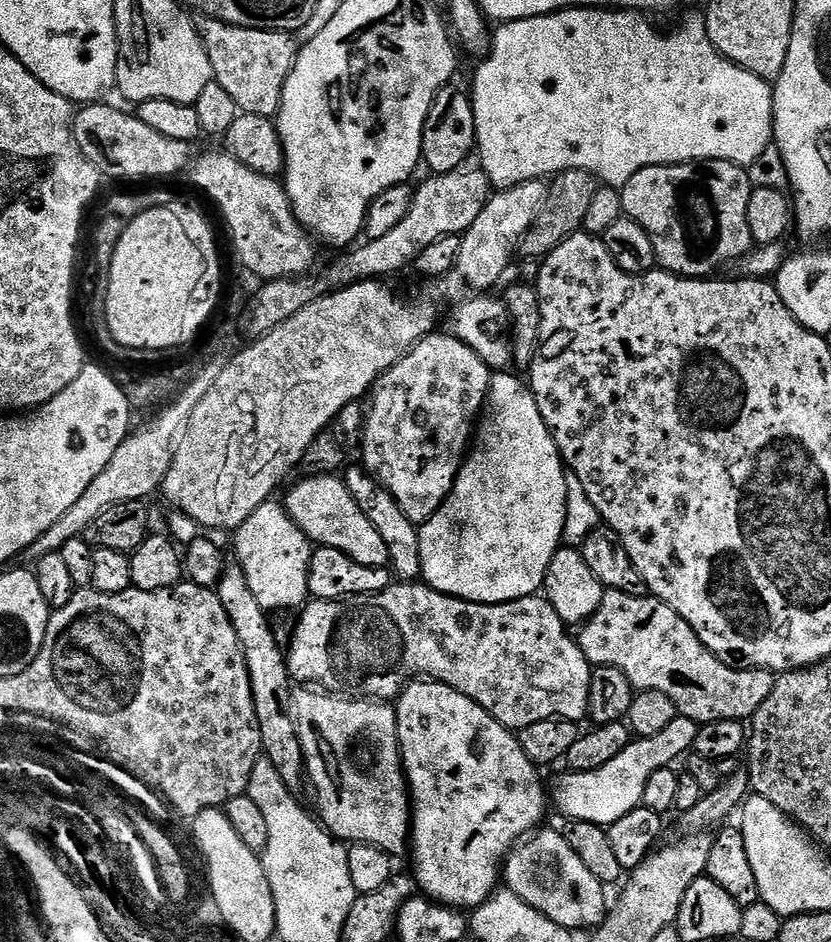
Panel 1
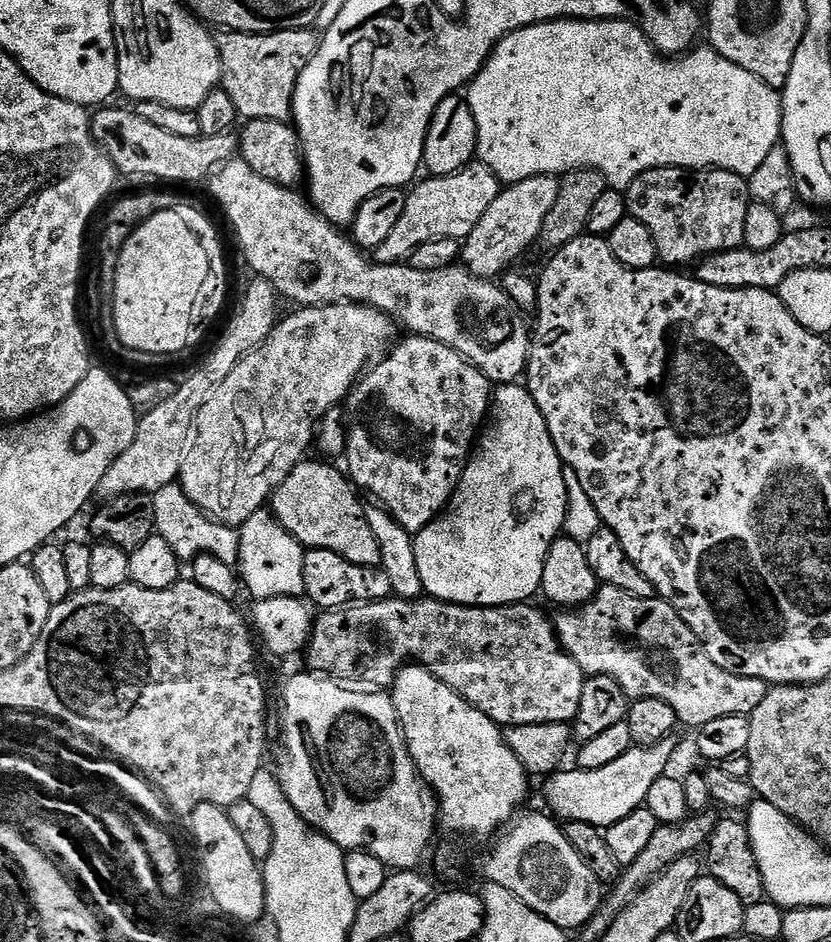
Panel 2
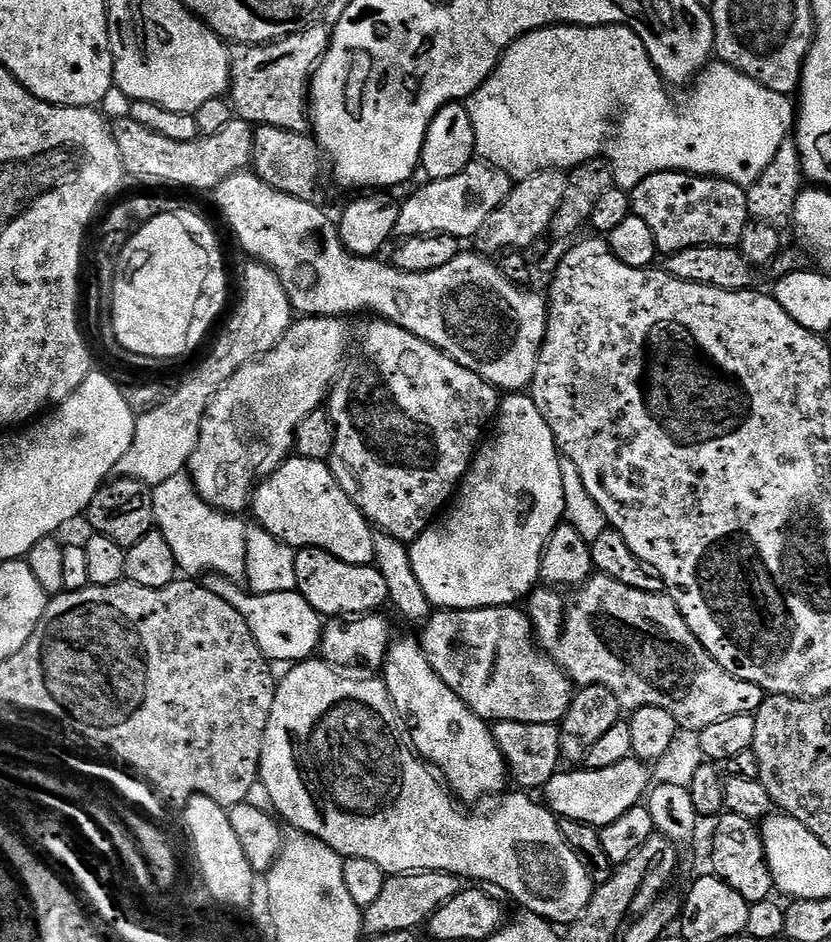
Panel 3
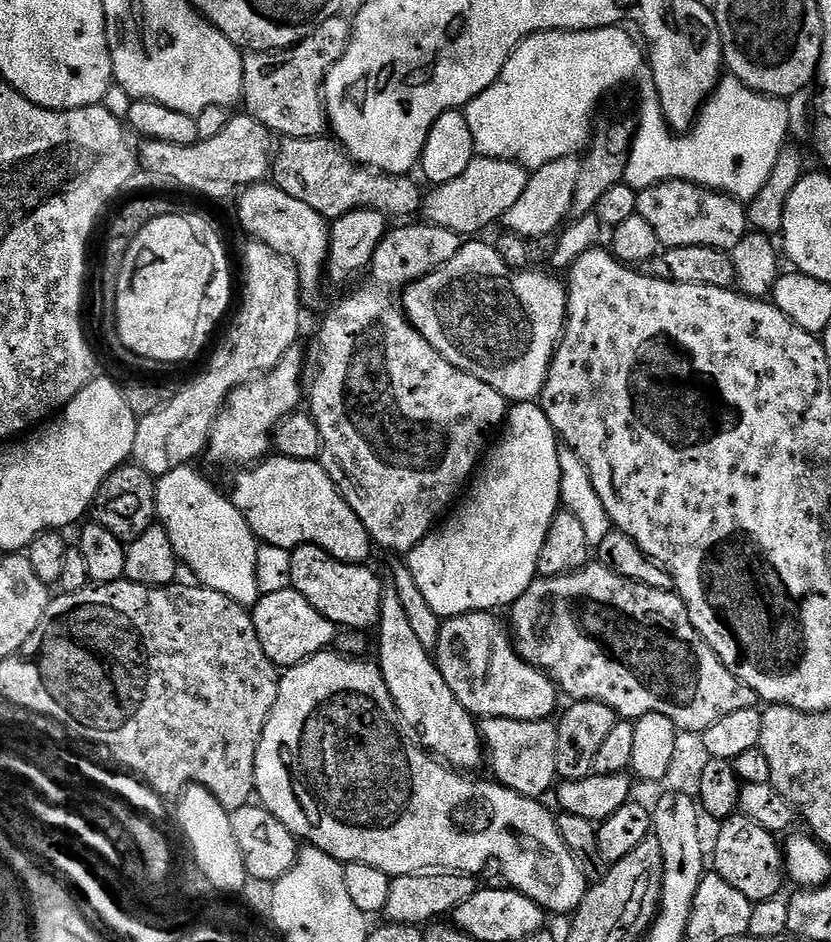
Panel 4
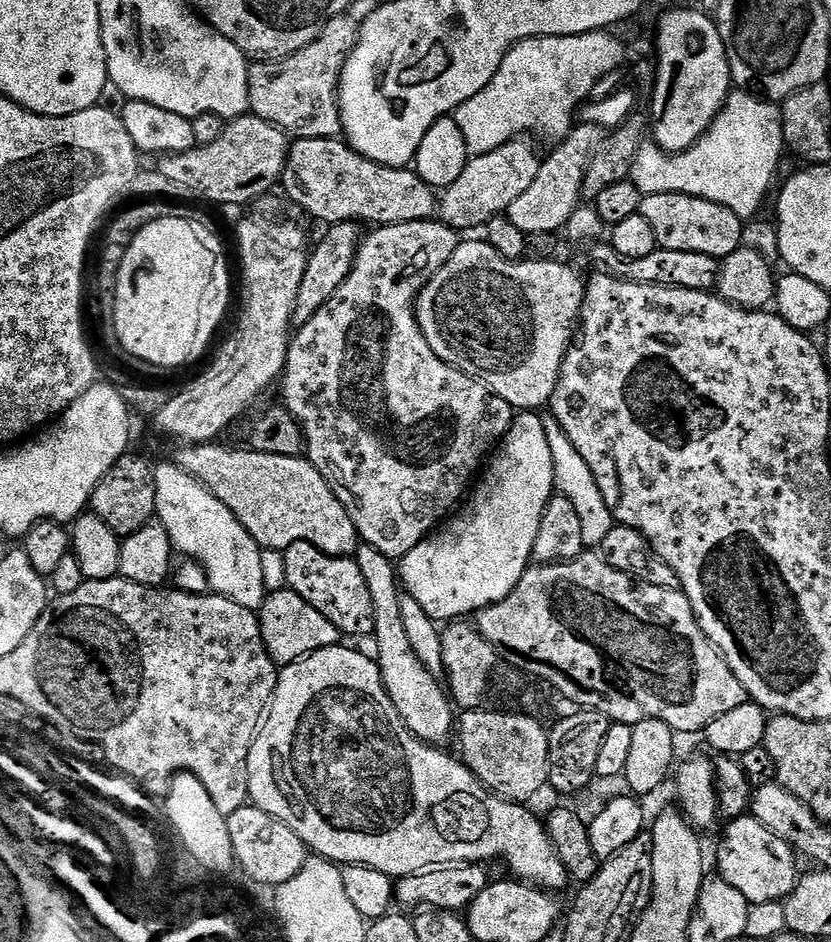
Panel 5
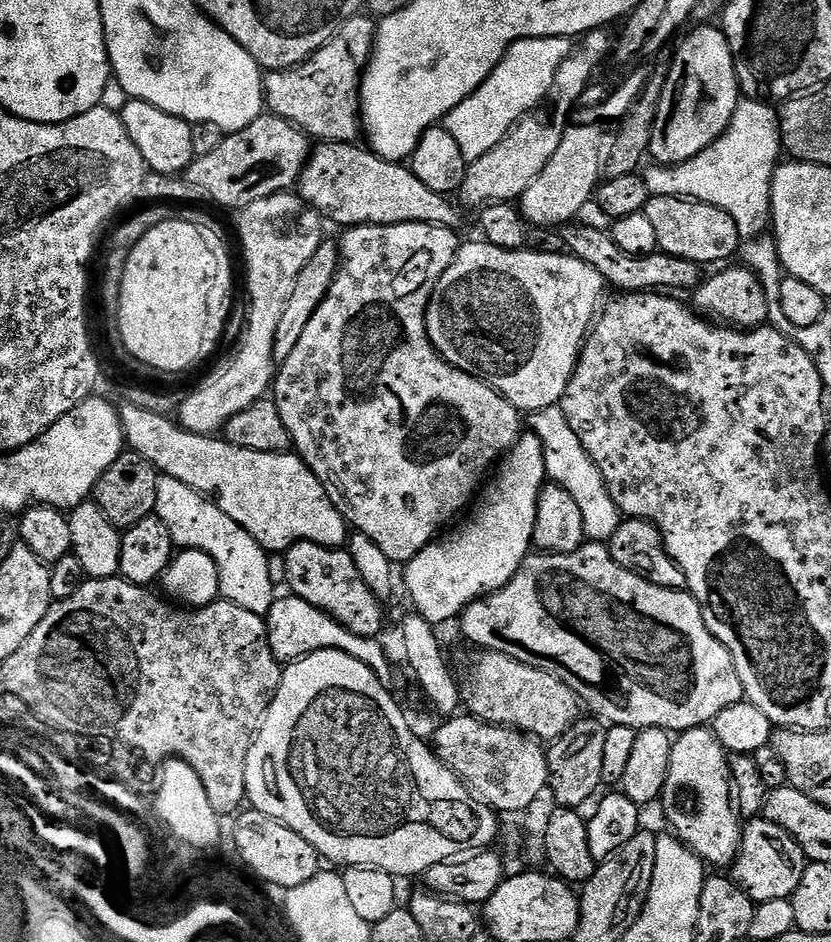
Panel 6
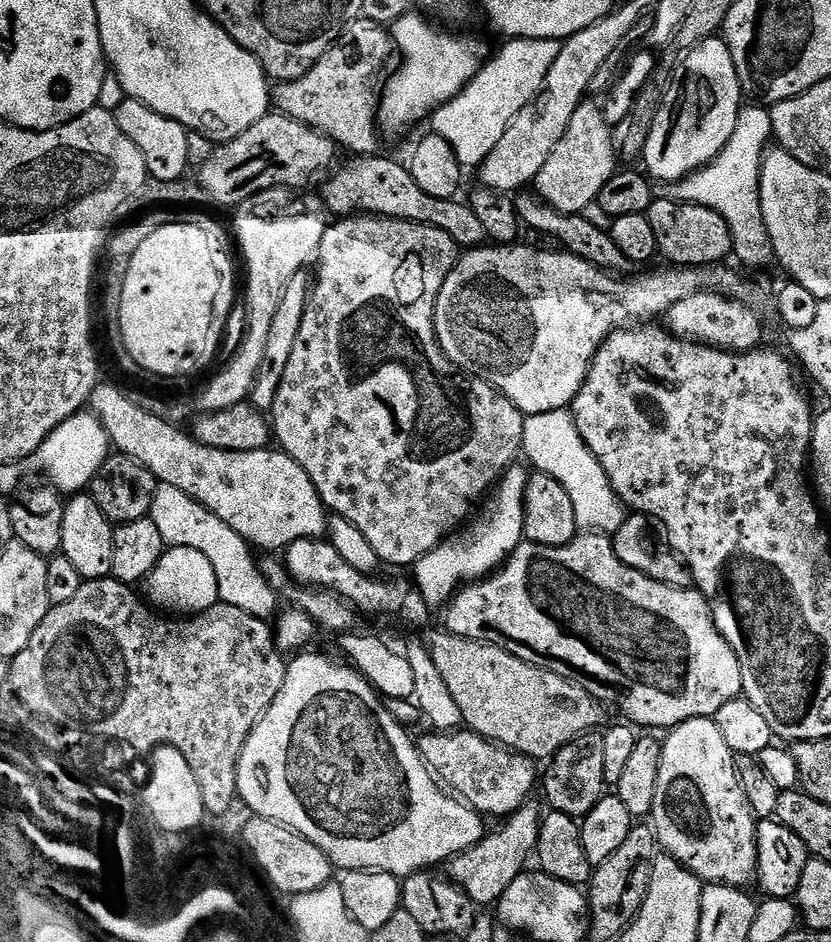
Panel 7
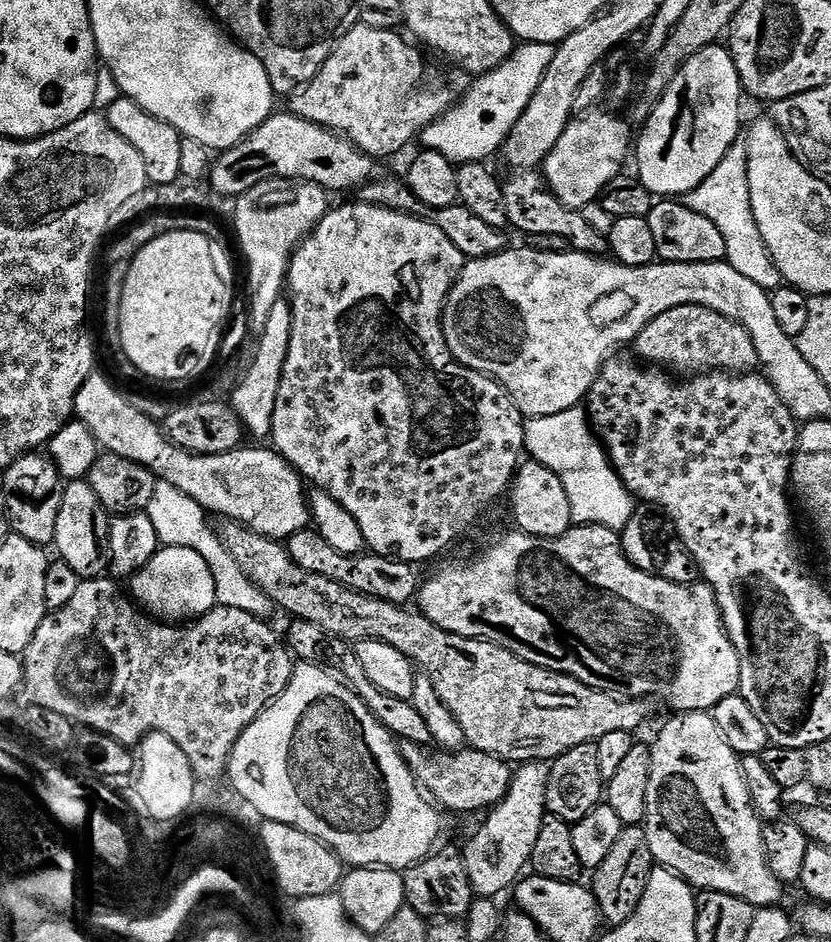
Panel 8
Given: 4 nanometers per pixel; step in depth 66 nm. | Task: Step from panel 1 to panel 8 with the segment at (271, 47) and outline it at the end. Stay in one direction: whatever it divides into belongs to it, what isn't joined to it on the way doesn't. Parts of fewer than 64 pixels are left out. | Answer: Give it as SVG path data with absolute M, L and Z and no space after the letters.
M356 24L311 82L292 93L292 115L329 128L370 157L398 155L426 126L446 115L454 103L450 89L440 84L424 88L421 49L415 43L407 44L400 34L396 30L374 30Z

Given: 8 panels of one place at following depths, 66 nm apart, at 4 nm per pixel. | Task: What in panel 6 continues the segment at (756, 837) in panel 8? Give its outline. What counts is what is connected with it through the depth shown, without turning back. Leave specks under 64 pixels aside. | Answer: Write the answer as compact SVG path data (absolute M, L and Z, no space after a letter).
M711 727L691 728L675 737L662 803L668 828L705 865L731 865L740 853L742 817L736 810L728 775L729 753Z

